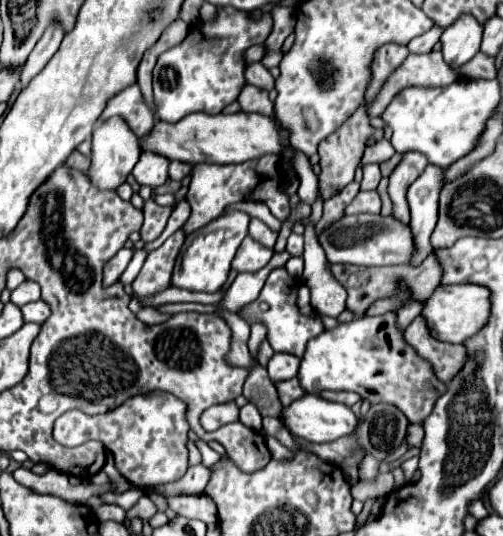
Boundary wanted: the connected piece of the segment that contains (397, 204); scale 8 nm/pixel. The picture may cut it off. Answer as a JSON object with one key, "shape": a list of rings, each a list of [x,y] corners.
{"shape":[[[409,152],[403,156],[401,164],[389,176],[389,196],[393,202],[393,218],[401,224],[409,224],[409,206],[407,206],[407,188],[423,174],[427,166],[425,156],[417,156]]]}

